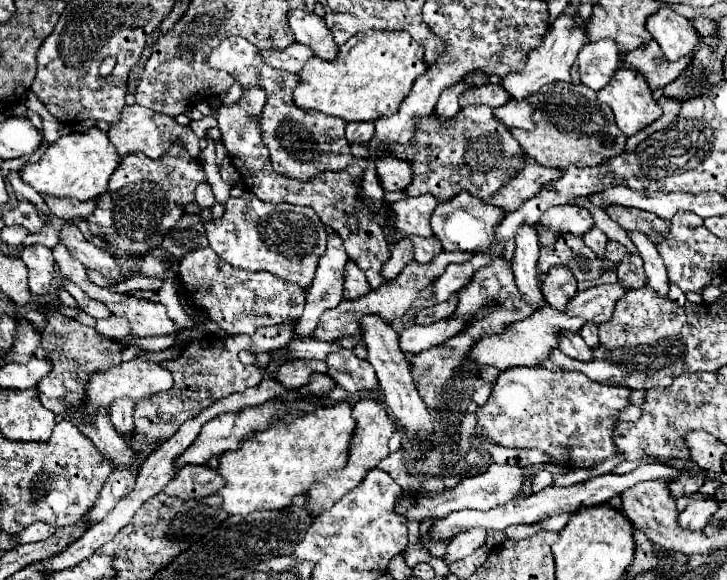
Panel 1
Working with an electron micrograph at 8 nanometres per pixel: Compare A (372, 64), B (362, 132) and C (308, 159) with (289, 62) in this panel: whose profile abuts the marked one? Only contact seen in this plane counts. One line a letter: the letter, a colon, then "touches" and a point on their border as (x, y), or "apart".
A: touches (305, 63)
B: apart
C: touches (274, 67)

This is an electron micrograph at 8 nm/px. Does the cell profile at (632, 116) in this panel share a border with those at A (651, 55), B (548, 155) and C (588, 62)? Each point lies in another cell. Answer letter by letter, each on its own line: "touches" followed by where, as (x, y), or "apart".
A: touches (640, 74)
B: touches (612, 114)
C: touches (610, 79)

